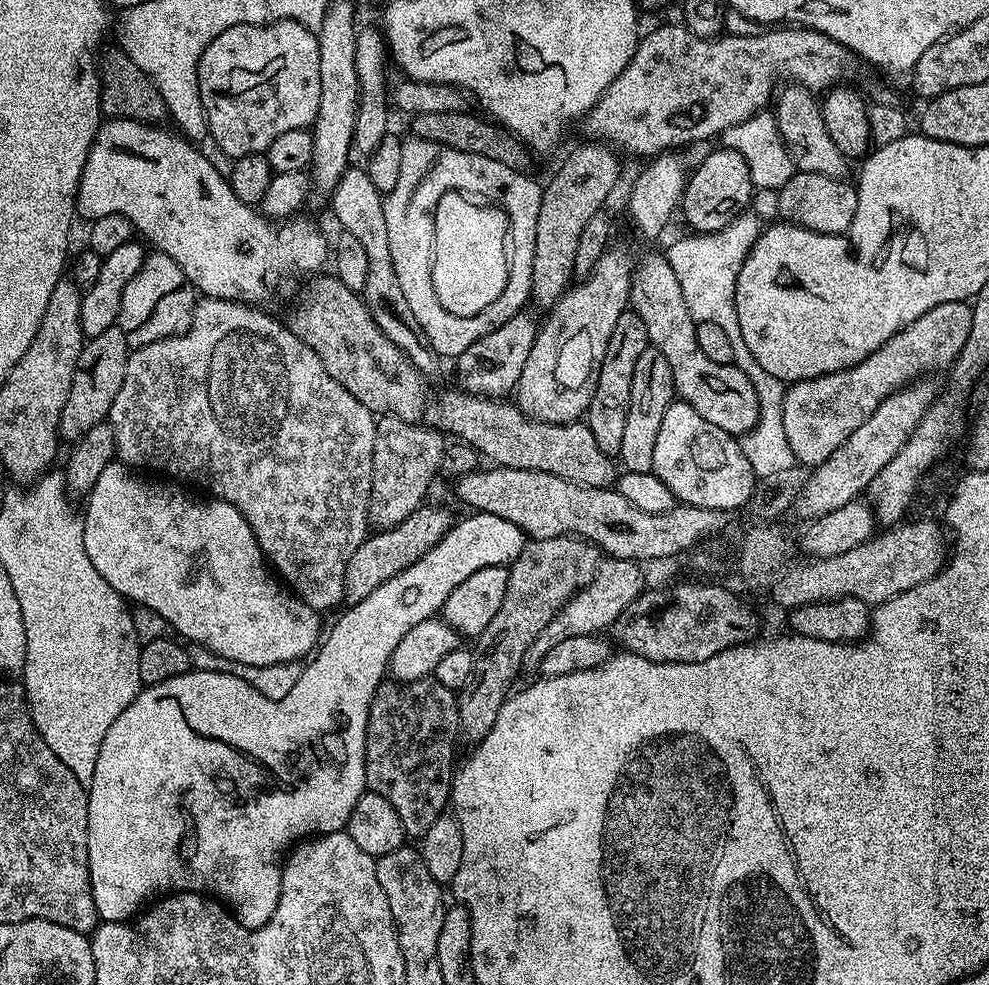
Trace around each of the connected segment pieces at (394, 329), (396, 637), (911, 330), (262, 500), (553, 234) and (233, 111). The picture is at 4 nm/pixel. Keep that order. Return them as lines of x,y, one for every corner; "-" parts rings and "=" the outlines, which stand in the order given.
349,166
338,178
338,182
330,193
332,212
343,231
354,234
358,242
362,242
366,250
366,259
370,262
370,270
366,274
366,286
362,293
365,306
370,310
378,330
406,354
406,358
425,377
432,375
440,368
441,357
429,344
422,326
418,326
418,318
414,318
410,306
406,306
406,294
402,294
402,285
398,282
398,274
394,274
394,262
390,258
390,238
386,231
386,214
384,213
384,196
371,181
370,174
363,167
=
485,512
468,515
472,516
466,517
461,524
460,521
453,523
450,531
433,548
426,550
426,554
422,554
422,558
418,558
414,566
402,570
402,574
390,578
390,582
382,582
382,586
378,586
374,594
362,598
362,602
345,607
343,609
345,612
333,622
332,629
329,632
327,629
314,655
303,665
301,676
298,682
295,682
290,694
281,701
268,700
256,692
254,686
240,677
235,677
234,674
193,670
178,678
170,678
166,682
147,685
136,695
134,702
130,702
130,706
126,706
126,710
122,710
122,714
114,718
114,726
110,726
110,730
106,730
106,738
102,738
98,758
94,762
92,783
87,785
90,886
94,894
96,915
101,921
127,922
161,894
178,892
198,892
223,902
243,928
261,928
266,926
266,922
270,922
270,918
274,918
274,910
278,910
278,898
282,890
284,873
282,865
286,853
293,845
305,838
312,838
325,832
341,831
347,825
355,804
366,791
364,747
368,707
374,698
376,687
381,684
388,672
388,659
394,654
394,646
398,646
398,642
402,642
402,638
406,638
406,634
414,630
418,622
433,619
443,609
446,598
450,598
454,586
466,582
466,578
470,578
474,570
482,570
486,566
501,566
513,559
514,529
510,522
506,522
506,518
498,518
494,514
=
964,300
942,302
942,306
926,310
922,318
891,336
874,354
862,358
862,362
834,374
789,383
782,402
782,421
795,459
808,464
809,469
816,468
878,410
887,396
914,380
936,374
932,372
939,368
954,365
962,346
966,346
966,338
970,338
971,321
972,309
=
211,298
197,299
192,325
181,336
150,342
129,351
126,378
122,378
122,386
114,398
114,406
110,406
107,418
107,423
114,430
119,463
126,464
133,470
153,468
156,472
165,472
168,475
165,477
176,482
189,480
190,483
205,488
209,497
230,502
230,506
234,506
246,518
246,522
250,522
250,530
254,530
254,538
264,552
265,561
275,569
279,579
302,602
306,602
306,606
317,610
332,608
343,601
346,562
354,558
354,550
358,550
358,546
362,546
362,542
370,535
368,499
372,489
376,421
374,413
366,410
366,406
362,406
362,402
358,402
354,394
350,394
350,390
342,390
342,386
338,386
338,382
334,382
334,378
326,374
326,366
318,362
318,354
314,354
314,350
310,350
310,346
301,342
281,321
279,324
259,307
241,304
238,300
=
604,142
580,144
560,164
549,184
543,185
538,222
534,230
534,270
531,303
537,309
551,310
564,297
574,280
574,257
578,238
594,214
605,207
608,195
620,180
620,160
615,147
=
276,20
272,24
239,24
230,26
230,30
222,30
210,46
202,54
198,62
198,90
202,98
202,106
206,110
208,119
208,135
225,152
229,158
237,156
254,156
267,153
270,142
278,138
278,134
286,134
286,130
298,130
299,128
311,129
318,114
318,98
322,98
322,74
320,73
320,46
321,41
317,33
299,24
296,20

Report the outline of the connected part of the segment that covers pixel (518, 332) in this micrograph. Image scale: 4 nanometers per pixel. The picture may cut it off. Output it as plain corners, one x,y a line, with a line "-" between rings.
521,310
514,314
500,329
478,338
468,345
467,351
461,356
455,357
454,364
460,371
459,387
463,391
504,398
515,389
522,374
522,366
526,366
526,358
530,358
530,350
534,346
534,338
538,331
538,316
537,320
535,316
537,313
528,311

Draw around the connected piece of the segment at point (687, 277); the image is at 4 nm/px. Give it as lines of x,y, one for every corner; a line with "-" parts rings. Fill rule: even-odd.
735,217
722,231
688,234
666,250
671,269
677,275
682,296
697,323
716,323
722,328
722,280
732,280
732,291
737,292
740,261
740,219

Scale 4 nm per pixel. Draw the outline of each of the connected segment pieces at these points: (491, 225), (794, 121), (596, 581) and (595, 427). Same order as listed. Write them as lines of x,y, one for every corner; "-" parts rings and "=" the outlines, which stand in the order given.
445,192
432,217
432,229
436,231
432,281
438,302
455,316
484,312
502,294
508,281
507,214
501,207
477,202
463,192
=
793,83
781,87
774,100
774,115
781,141
795,171
826,174
830,178
844,178
849,175
847,173
849,157
844,156
842,150
838,150
838,146
834,146
830,133
826,130
826,122
822,122
820,100
809,88
=
601,559
592,581
581,592
575,592
566,602
566,606
562,606
562,610
558,610
556,616
550,618
550,622
546,622
542,634
534,638
534,642
524,655
524,668
539,669
542,658
558,642
565,641
566,638
579,635
594,636
611,629
618,614
622,614
622,610
626,610
626,606
630,606
630,602
634,602
634,598
638,598
641,592
645,591
646,583
644,584
644,576
640,573
640,568
641,565
635,560
=
625,310
610,334
610,342
606,342
606,358
602,358
598,386
594,386
594,398
590,398
586,413
586,423
590,434
594,434
594,442
598,442
605,454
613,458
619,457
622,450
626,414
630,414
630,386
634,386
634,366
638,366
642,350
648,347
648,335
642,318
638,318
634,311

